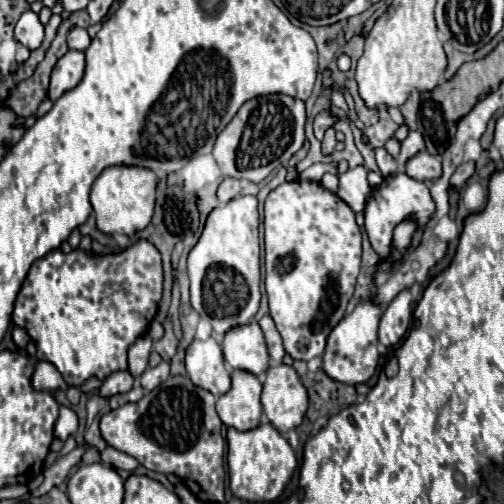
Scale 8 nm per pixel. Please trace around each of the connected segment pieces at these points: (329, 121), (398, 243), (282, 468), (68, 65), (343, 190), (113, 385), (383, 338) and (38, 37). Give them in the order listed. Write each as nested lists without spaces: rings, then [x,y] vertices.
[[[323,110],[323,112],[319,112],[319,114],[315,116],[313,122],[315,138],[321,141],[324,137],[325,130],[327,130],[327,128],[331,128],[331,126],[335,126],[337,122],[339,122],[339,118],[337,118],[335,114],[331,114],[329,110]]]
[[[401,222],[395,228],[395,250],[407,250],[407,246],[411,244],[411,234],[413,232],[415,232],[413,222]]]
[[[261,424],[249,432],[229,428],[227,448],[229,488],[233,496],[247,502],[275,502],[285,492],[297,468],[297,458],[287,440],[271,424]]]
[[[69,50],[63,58],[59,58],[59,62],[55,64],[53,74],[51,74],[49,98],[57,100],[67,90],[75,88],[81,82],[81,78],[83,78],[83,70],[85,70],[85,56],[83,56],[83,52]]]
[[[355,166],[353,170],[339,176],[339,198],[349,204],[349,208],[357,214],[365,210],[365,202],[371,194],[371,186],[367,182],[369,168]]]
[[[119,370],[119,372],[105,378],[105,382],[101,386],[101,394],[105,398],[109,398],[109,396],[119,394],[119,392],[129,392],[133,388],[133,384],[135,384],[135,378],[131,376],[131,372],[129,370],[123,370],[123,372]]]
[[[403,290],[383,312],[379,322],[379,342],[383,346],[395,346],[403,340],[411,324],[411,292]]]
[[[31,10],[23,12],[21,18],[15,24],[15,38],[27,46],[29,50],[35,50],[43,42],[43,24],[39,22],[39,16]]]

